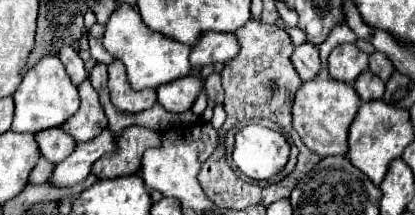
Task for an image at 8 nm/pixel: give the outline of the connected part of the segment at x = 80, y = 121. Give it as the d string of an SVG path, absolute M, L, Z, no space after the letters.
M88 80L82 86L78 86L78 90L80 90L82 106L72 118L68 118L64 122L62 128L70 136L74 136L76 142L88 142L92 138L96 138L108 126L108 118L102 110L96 90L92 88L92 84Z

